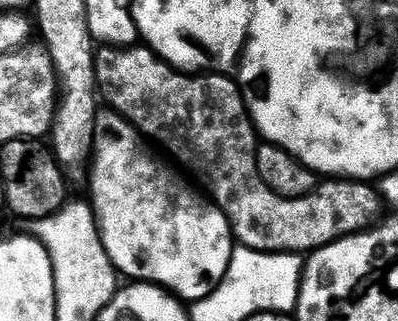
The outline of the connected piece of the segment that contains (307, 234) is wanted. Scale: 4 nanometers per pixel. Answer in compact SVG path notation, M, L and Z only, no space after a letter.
M103 45L98 50L94 52L95 86L102 102L104 99L115 110L112 112L126 119L140 136L147 138L148 135L153 142L160 143L204 187L202 190L226 217L232 236L242 246L268 253L310 253L352 234L351 215L355 215L356 232L372 226L375 203L363 189L362 182L327 181L300 199L283 199L263 184L255 164L257 132L235 80L214 73L180 73L146 45Z

